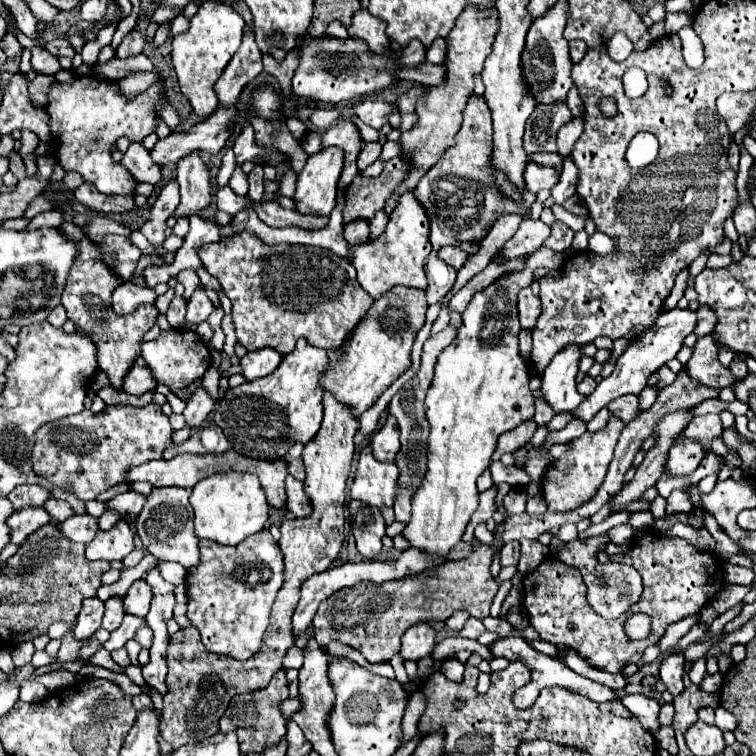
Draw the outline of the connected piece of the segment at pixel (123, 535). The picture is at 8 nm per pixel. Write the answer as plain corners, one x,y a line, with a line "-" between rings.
118,520
110,530
98,530
94,540
86,546
88,560
122,560
134,550
134,534
126,520

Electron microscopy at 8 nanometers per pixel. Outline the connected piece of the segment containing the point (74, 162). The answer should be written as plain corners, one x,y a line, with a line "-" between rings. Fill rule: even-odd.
76,76
70,82
54,82
48,90
48,104
46,104
46,112
50,116
48,126
54,134
54,156
58,160
58,164
66,170
66,172
78,172
82,176
84,182
94,184
98,188
98,192
102,194
124,194
124,196
134,196
136,194
136,178
130,176
128,168
122,168
122,164
112,160
112,144
116,144
116,140
120,136
130,138
130,142
142,142
146,136
150,136
152,132
156,132
160,114
158,108
170,104
170,98
164,90
164,84
152,84
148,90
140,92
136,98
126,98
120,92
120,86
116,80
104,80
104,78
96,78
96,76

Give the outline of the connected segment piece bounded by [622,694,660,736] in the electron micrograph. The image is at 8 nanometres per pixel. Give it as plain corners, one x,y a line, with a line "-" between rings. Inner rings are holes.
628,694
628,696
622,698
622,704
638,718
642,728
652,732
654,736
658,734
658,730
660,730
660,722
658,722
660,706
658,706
656,700
650,700
642,694

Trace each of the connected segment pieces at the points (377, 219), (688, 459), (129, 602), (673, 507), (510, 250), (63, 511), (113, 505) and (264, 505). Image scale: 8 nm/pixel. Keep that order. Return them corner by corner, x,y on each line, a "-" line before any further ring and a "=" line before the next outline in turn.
380,210
380,212
374,216
374,220
372,220
372,232
370,232
370,236
368,236
368,240
370,240
370,242
372,242
372,240
376,240
376,238
384,232
386,222
388,222
388,216
=
680,440
670,450
670,456
666,462
666,472
674,474
674,476
688,476
698,468
698,464
704,456
706,456
706,450
700,442
=
136,580
128,594
124,596
122,604
124,604
124,612
138,616
138,618
146,618
148,610
150,610
150,600
152,600
152,592
150,586
144,580
=
676,490
670,494
668,498
668,508
666,508
666,518
672,514
686,514
692,510
692,504
688,500
688,496
682,490
=
524,218
518,232
502,246
500,256
516,258
520,254
530,254
530,252
542,248
542,244
548,236
550,236
550,226
546,226
540,220
=
52,498
50,502
44,504
44,508
50,512
50,516
54,518
54,522
62,522
62,520
74,516
72,506
70,506
68,502
64,502
64,500
56,500
56,498
=
128,490
128,492
118,494
112,500
108,500
106,510
116,510
120,516
126,516
126,514
138,516
144,504
146,504
146,496
136,494
134,490
=
224,472
208,476
194,486
190,504
194,508
194,534
222,546
236,546
248,536
262,532
270,516
266,494
254,474

